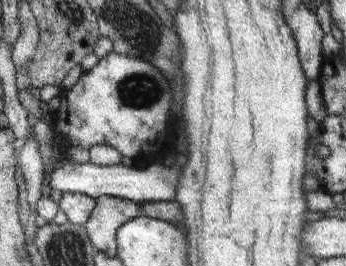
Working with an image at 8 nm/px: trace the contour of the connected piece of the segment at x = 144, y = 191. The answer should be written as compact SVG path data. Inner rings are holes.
M67 158L57 161L50 173L49 188L61 193L79 193L96 199L100 196L121 197L133 202L173 201L180 177L178 169L156 164L148 164L144 169L121 164L97 166L92 162L73 163Z

